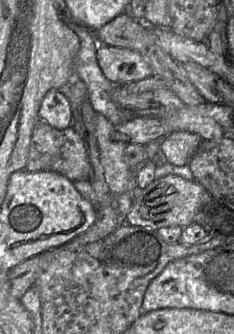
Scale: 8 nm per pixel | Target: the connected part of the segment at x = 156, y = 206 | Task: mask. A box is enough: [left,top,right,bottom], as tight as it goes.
[125,174,211,231]

